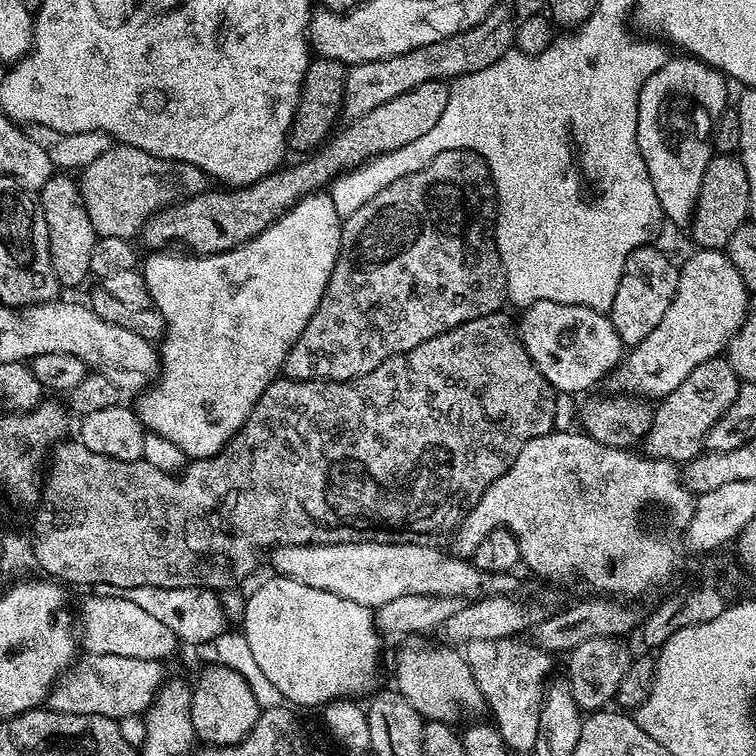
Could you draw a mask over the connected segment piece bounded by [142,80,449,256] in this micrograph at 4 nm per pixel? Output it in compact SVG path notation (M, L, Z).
M442 80L422 82L422 86L414 86L414 90L406 94L398 94L398 98L390 98L390 102L382 102L382 106L374 106L370 114L362 114L362 118L345 123L345 128L341 127L323 147L313 151L307 158L297 159L300 161L293 168L281 166L268 176L263 176L258 182L245 184L242 188L229 187L227 190L220 190L224 192L205 190L196 196L189 196L175 204L170 204L155 212L144 223L142 241L144 240L148 250L183 250L194 256L213 256L219 252L241 248L243 244L262 234L262 230L269 228L278 217L289 212L303 196L311 196L313 192L327 189L341 172L349 172L352 168L366 163L374 156L381 156L384 152L410 146L410 142L422 138L422 134L427 134L433 126L438 126L438 118L442 118L442 114L446 111L448 89L449 85Z

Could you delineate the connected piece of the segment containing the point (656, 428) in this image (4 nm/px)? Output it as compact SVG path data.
M723 355L702 362L702 366L694 366L678 390L655 405L652 425L642 441L643 455L673 462L687 462L699 456L708 431L715 426L718 418L722 418L722 414L726 414L726 410L730 410L741 383L740 377Z

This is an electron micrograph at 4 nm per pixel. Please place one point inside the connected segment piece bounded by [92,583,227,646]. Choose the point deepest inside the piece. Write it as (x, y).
(195, 615)

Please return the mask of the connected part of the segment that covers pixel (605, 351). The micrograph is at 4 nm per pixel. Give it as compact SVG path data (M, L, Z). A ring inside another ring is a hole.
M534 302L523 312L524 317L518 320L520 340L542 378L546 378L557 393L584 392L594 387L625 355L626 345L620 341L618 330L614 330L611 315L562 302Z

